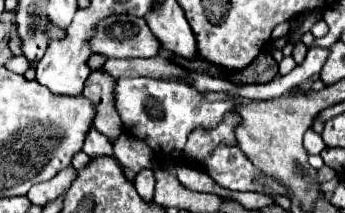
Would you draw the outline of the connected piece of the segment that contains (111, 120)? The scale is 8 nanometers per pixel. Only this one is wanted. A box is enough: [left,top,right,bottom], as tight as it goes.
[83,71,123,139]

